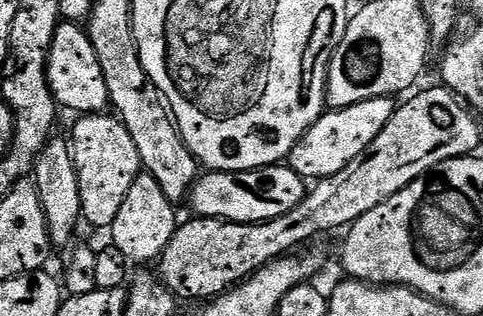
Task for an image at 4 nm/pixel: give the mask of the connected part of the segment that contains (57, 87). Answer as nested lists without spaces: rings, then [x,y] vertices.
[[[60,23],[47,55],[47,81],[60,109],[68,108],[74,114],[103,114],[111,108],[109,86],[105,86],[105,70],[101,70],[97,50],[93,50],[93,42],[84,25]]]

